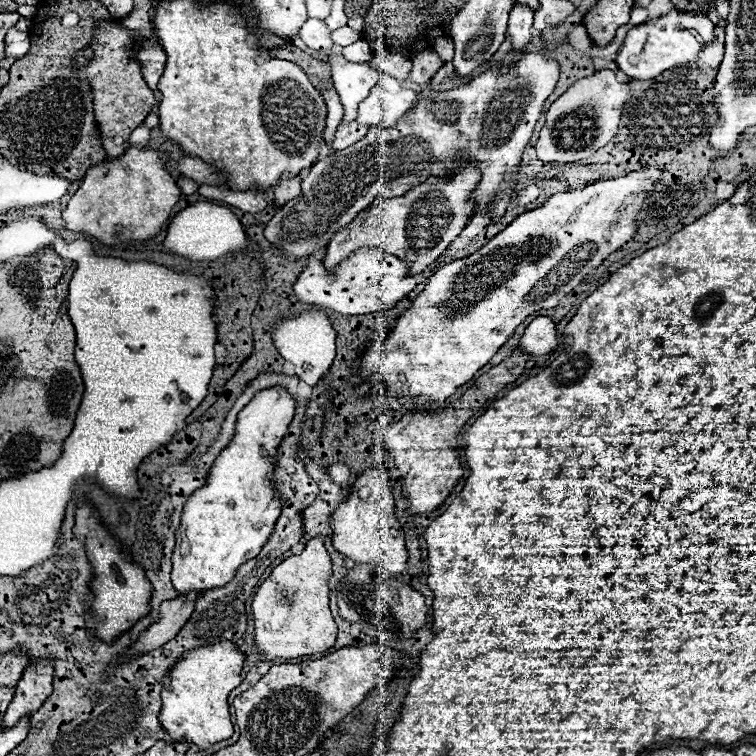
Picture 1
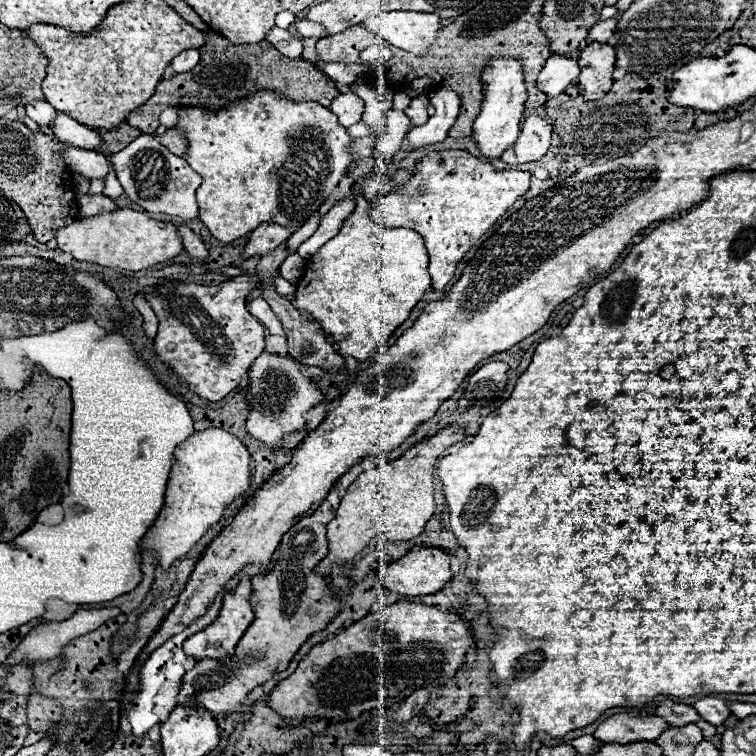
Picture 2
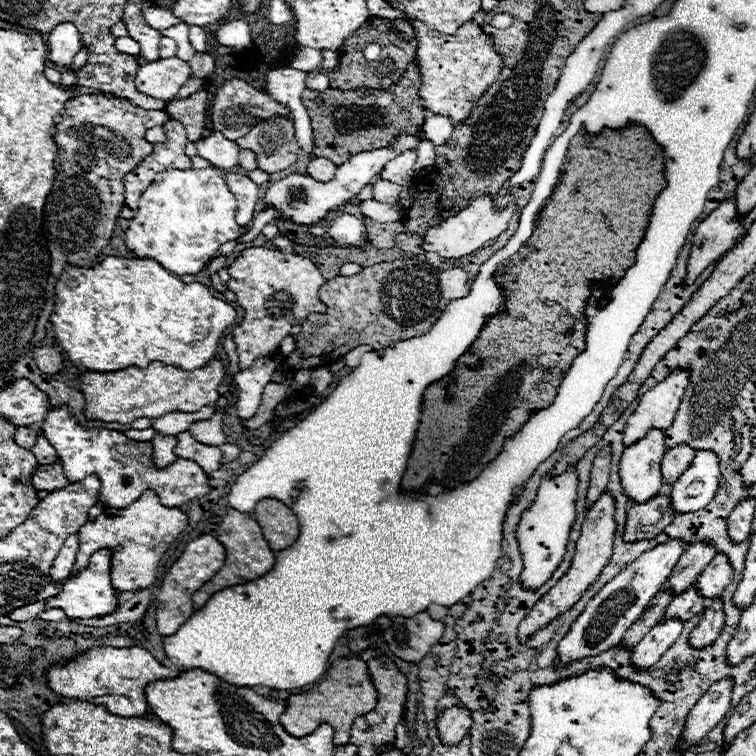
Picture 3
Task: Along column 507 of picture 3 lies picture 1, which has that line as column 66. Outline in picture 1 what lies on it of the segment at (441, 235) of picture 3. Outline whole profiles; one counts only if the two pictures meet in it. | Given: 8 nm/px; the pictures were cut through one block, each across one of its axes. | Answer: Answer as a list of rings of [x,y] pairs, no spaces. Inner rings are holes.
[[[144,146],[128,148],[120,158],[92,166],[62,212],[66,228],[98,238],[108,246],[154,238],[164,222],[170,220],[174,204],[180,200],[180,188],[164,164],[166,154]]]

